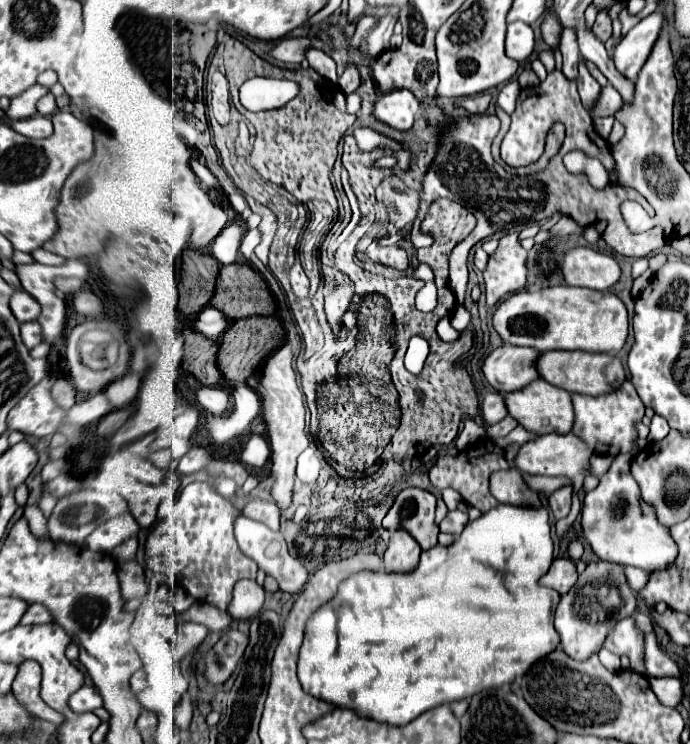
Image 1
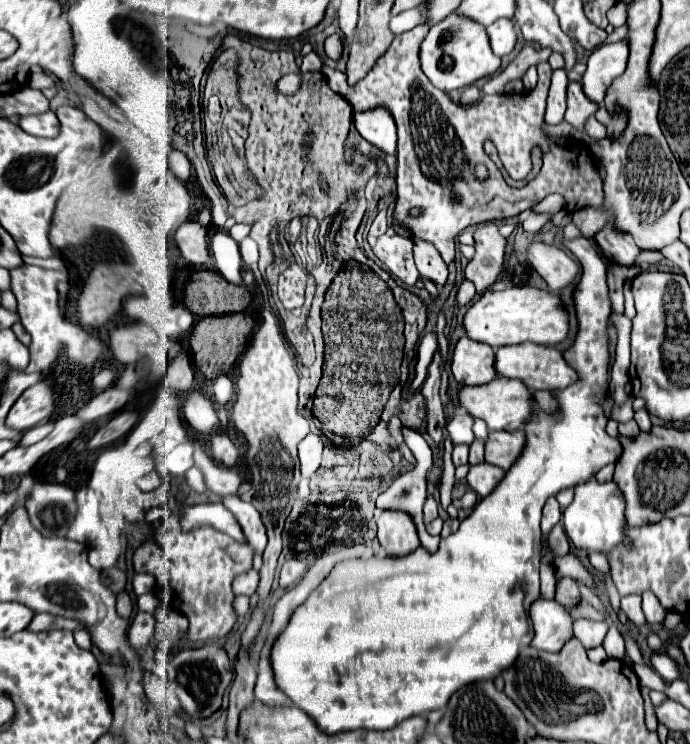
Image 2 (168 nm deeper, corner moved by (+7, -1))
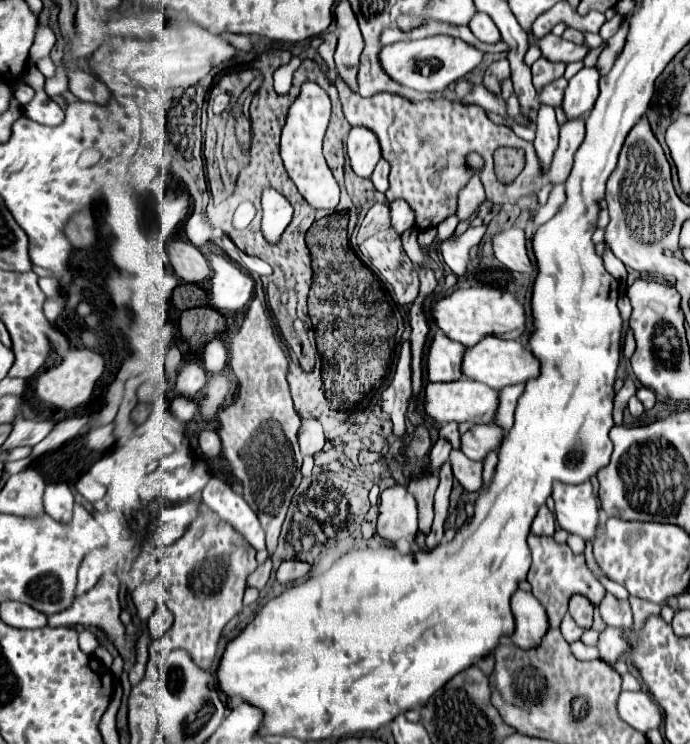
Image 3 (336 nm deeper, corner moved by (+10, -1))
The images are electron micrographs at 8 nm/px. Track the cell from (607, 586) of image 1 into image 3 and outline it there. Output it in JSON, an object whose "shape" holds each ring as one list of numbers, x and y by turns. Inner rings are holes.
{"shape":[[516,590,512,594,512,614,514,614,514,632,510,634,510,640,522,648,534,648,540,644,542,636,548,630,548,618,542,604,532,596,532,592]]}

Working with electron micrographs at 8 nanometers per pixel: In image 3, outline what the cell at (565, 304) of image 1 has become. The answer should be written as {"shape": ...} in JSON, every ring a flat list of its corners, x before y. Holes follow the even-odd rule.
{"shape":[[460,288,434,300,428,306,430,322,434,322,450,340,464,346,478,344,484,336,496,336,502,340,516,340,524,332,526,316,522,304,510,294,494,288]]}

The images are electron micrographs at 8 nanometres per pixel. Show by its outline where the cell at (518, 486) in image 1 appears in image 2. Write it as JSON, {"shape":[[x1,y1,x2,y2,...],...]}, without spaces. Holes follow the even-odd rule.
{"shape":[[477,464,477,466,471,466,469,474,467,474,467,482,469,486,481,496,489,496,489,492,493,492,493,488,497,488,497,484,505,478,505,470,503,468,497,468,493,464]]}

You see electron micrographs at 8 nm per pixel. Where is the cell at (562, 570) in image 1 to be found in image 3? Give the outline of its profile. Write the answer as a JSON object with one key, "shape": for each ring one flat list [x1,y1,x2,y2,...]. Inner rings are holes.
{"shape":[[576,594,570,598,570,608,568,612,572,614,572,618,576,620,576,624,580,628,590,628,592,626,592,616,594,616,594,606,590,604,590,600,586,600,584,596]]}

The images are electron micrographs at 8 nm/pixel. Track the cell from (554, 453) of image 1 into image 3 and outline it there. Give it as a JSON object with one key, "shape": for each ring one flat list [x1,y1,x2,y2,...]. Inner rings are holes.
{"shape":[[474,424,468,432,460,434,460,450,470,460,482,460,490,450,498,446,498,440,502,440,500,428,486,426,486,424]]}

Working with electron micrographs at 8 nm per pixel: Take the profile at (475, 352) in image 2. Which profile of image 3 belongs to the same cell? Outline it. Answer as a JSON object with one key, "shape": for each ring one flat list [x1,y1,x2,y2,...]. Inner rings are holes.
{"shape":[[436,332,434,338,430,340,428,354,426,354,426,364,424,372,430,382,452,382,462,378,460,364,462,364,462,354,464,346,450,340,442,332]]}

